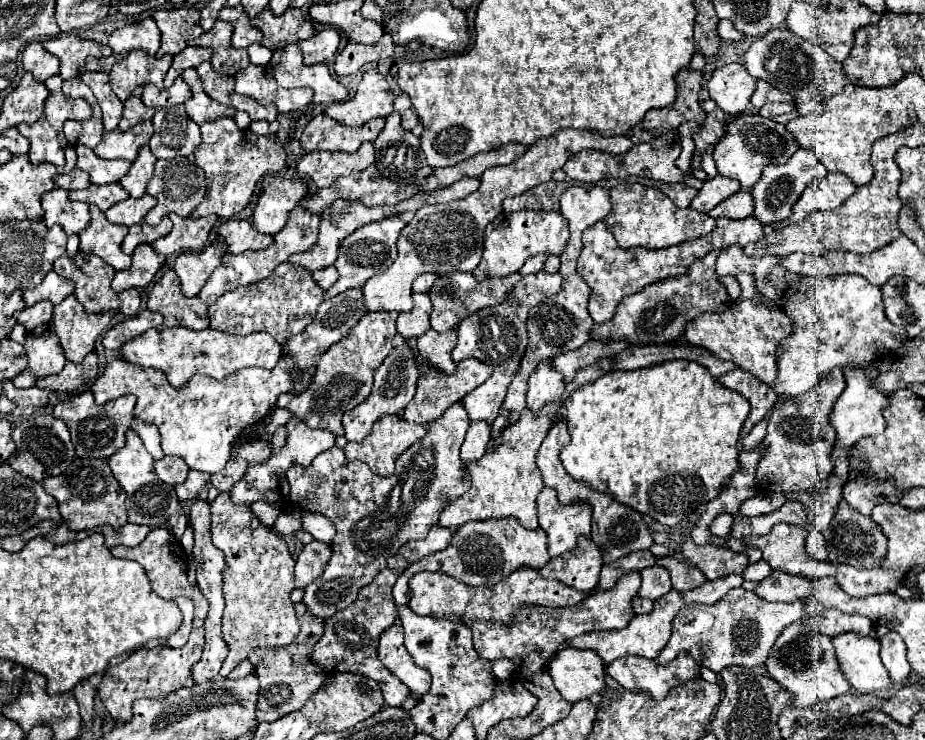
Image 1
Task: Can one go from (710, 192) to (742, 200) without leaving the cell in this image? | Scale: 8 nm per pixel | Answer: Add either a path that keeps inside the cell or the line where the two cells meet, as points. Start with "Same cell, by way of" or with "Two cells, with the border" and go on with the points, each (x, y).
Two cells, with the border (709, 214), (709, 211), (712, 211), (727, 197), (740, 191), (740, 188)

